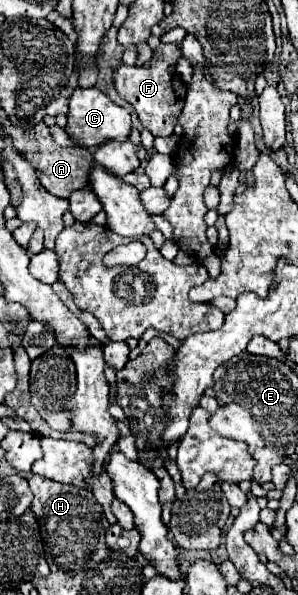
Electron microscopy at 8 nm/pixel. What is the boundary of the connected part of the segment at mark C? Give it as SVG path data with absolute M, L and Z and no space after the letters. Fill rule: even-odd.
M75 88L69 98L67 132L85 148L95 148L107 140L125 140L131 130L131 116L125 108L111 102L107 94L93 88Z

